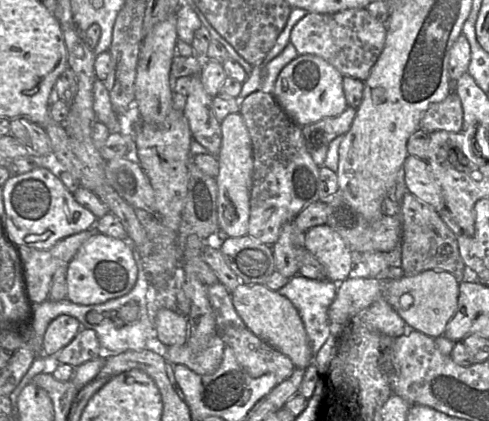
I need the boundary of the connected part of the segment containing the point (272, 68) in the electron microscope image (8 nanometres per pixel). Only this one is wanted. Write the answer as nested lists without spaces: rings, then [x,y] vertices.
[[[289,42],[276,58],[267,63],[266,68],[264,61],[254,66],[251,76],[242,84],[242,92],[238,98],[241,103],[247,96],[257,91],[273,94],[280,72],[296,57],[297,50]]]

